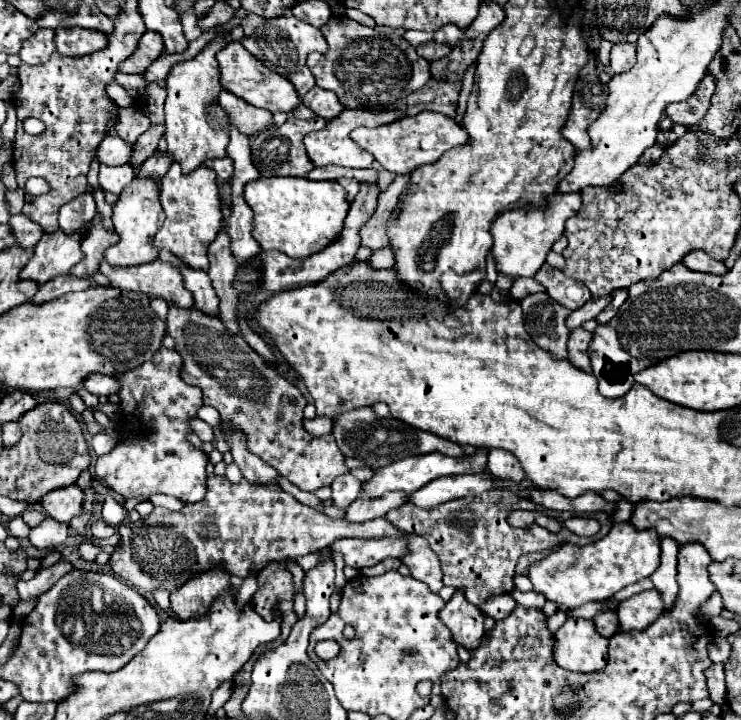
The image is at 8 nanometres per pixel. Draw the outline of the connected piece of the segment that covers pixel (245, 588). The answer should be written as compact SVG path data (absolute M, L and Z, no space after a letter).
M251 575L247 579L242 581L242 587L240 587L240 591L238 591L238 597L240 597L240 603L244 603L244 601L248 601L250 599L250 595L254 595L257 590L257 576Z

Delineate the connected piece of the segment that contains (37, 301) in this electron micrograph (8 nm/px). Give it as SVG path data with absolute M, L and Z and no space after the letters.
M60 275L48 283L44 283L38 293L32 297L32 305L42 305L42 303L48 303L48 301L54 301L70 291L82 291L82 289L88 289L90 287L90 281L88 279L76 279L76 277L70 277L70 275Z

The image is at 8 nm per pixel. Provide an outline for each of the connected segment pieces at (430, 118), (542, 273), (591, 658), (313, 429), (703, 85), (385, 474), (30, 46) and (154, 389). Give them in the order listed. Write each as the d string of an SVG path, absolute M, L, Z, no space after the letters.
M424 111L424 113L418 113L416 117L404 117L400 121L394 121L390 125L382 125L382 127L374 127L374 129L358 127L352 131L352 139L362 149L372 153L374 159L384 169L388 169L396 175L408 175L414 169L418 169L420 165L436 163L444 151L468 143L470 135L454 119L442 117L440 113Z
M548 263L542 265L542 269L536 273L534 279L546 287L548 295L556 303L568 307L570 311L580 309L586 301L590 301L590 291L584 283L566 277L560 269L550 267Z
M568 617L554 637L554 661L562 669L580 673L604 669L608 659L608 639L596 631L592 621Z
M318 415L314 419L304 419L304 429L314 437L322 437L332 431L332 419L318 417Z
M710 75L704 77L704 81L700 81L700 89L696 89L696 93L692 93L692 97L688 97L688 101L680 101L676 105L668 105L666 115L680 125L698 125L702 121L702 117L706 115L706 109L710 105L710 97L714 93L714 81Z
M476 449L474 455L468 455L466 459L454 459L442 453L428 453L428 455L418 455L418 457L406 457L402 461L396 461L388 467L382 467L376 471L376 475L364 483L364 493L370 497L382 497L388 491L404 491L404 493L414 493L426 483L444 477L444 475L462 475L462 473L484 473L486 463L488 463L488 449Z
M38 29L28 41L24 41L20 49L20 59L30 65L38 65L48 61L48 57L56 51L54 45L54 31L52 29Z
M162 347L152 361L116 375L120 381L120 399L124 421L132 429L144 429L144 435L122 439L110 453L96 459L96 477L122 497L150 497L164 493L178 497L182 503L196 503L206 493L208 457L192 447L186 439L190 433L188 421L202 407L200 389L188 385L180 377L182 357L176 351Z

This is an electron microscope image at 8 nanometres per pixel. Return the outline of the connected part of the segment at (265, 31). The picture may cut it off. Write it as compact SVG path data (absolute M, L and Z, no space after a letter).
M286 15L286 17L276 17L276 19L268 19L264 25L260 25L250 37L242 39L242 45L258 59L262 61L268 69L272 69L274 73L280 73L284 77L288 77L294 71L300 71L306 65L306 57L312 51L318 53L326 53L328 45L326 39L322 35L320 29L296 19L294 15Z

